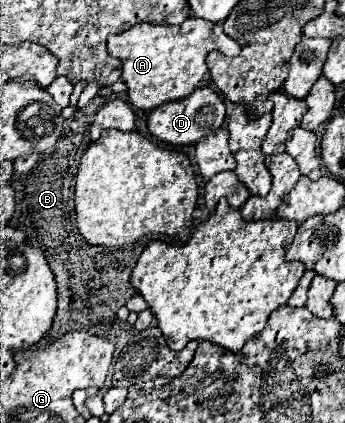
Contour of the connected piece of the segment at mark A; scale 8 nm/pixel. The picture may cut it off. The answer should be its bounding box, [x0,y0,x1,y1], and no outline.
[108,16,240,110]

